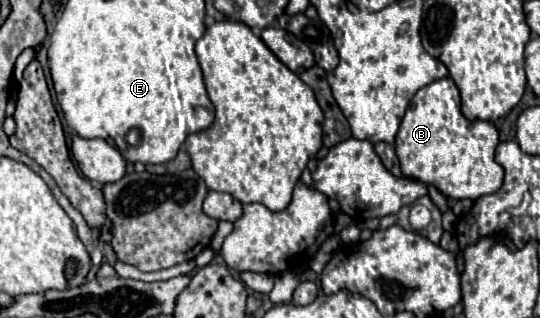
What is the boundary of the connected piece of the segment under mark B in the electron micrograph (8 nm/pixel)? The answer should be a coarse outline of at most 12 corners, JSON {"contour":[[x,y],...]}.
{"contour":[[451,77],[421,87],[395,137],[405,177],[459,201],[495,193],[495,125]]}

